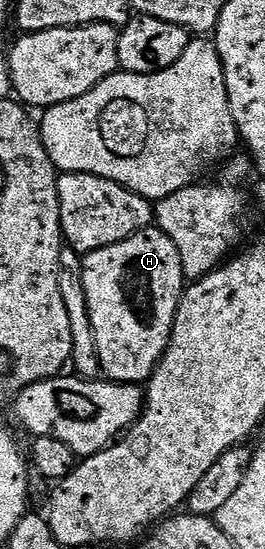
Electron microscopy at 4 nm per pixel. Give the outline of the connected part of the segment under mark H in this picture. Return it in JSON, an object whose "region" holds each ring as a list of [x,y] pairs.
{"region":[[[150,226],[131,234],[131,238],[123,242],[84,253],[81,271],[83,294],[87,296],[87,314],[91,318],[102,373],[118,384],[144,385],[165,355],[173,336],[173,319],[187,287],[183,262],[179,258],[179,250],[175,250],[175,242],[171,242],[160,228]]]}

